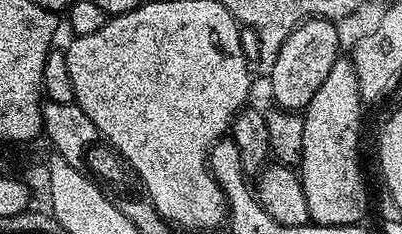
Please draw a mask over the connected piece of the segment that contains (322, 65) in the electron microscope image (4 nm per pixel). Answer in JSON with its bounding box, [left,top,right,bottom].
[268,18,341,112]

